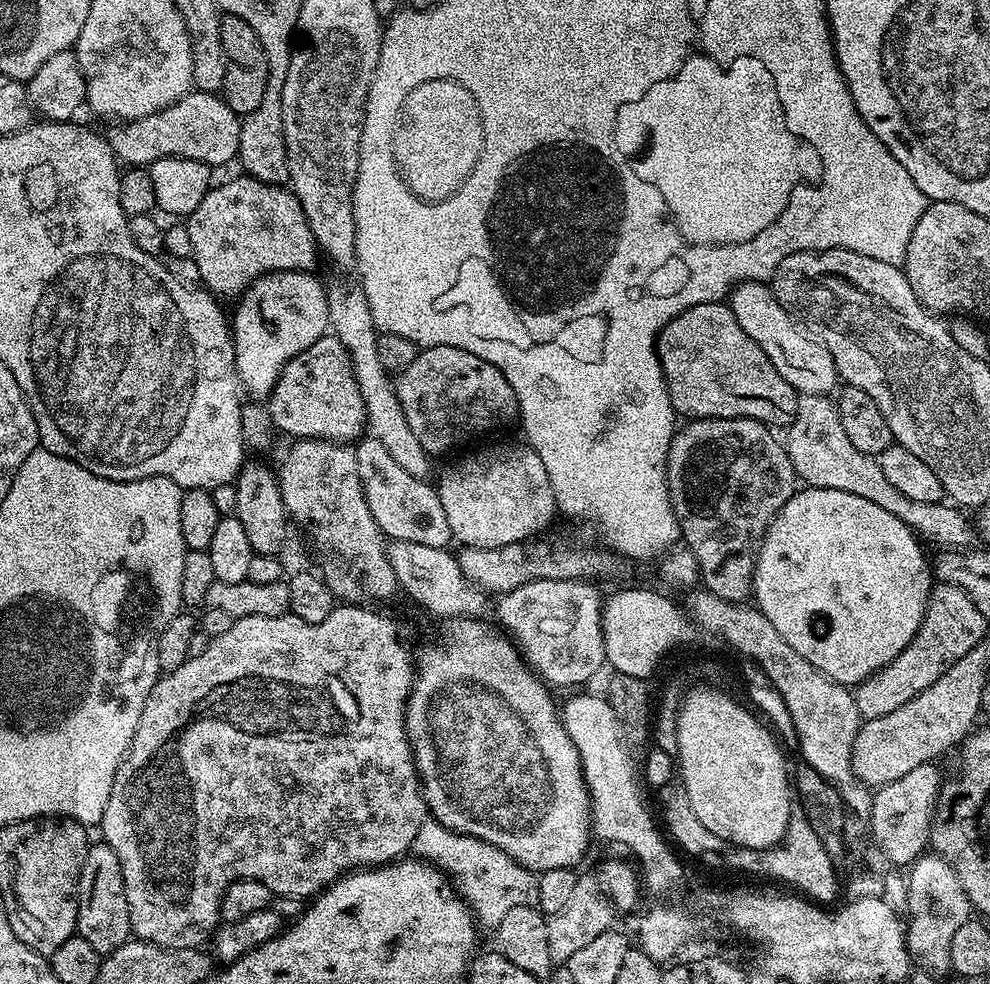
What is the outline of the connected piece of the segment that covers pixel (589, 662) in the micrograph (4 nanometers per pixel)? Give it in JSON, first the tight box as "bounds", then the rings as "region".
{"bounds":[495,580,605,688],"region":[[[530,580],[496,600],[495,619],[545,684],[572,688],[594,679],[605,667],[600,613],[605,597],[596,588],[586,580]]]}

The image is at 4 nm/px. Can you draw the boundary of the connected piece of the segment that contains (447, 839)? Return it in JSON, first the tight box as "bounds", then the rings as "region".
{"bounds":[411,816,537,930],"region":[[[431,816],[423,820],[411,851],[415,857],[427,860],[448,876],[483,927],[486,925],[488,929],[494,930],[507,911],[517,906],[537,905],[537,873],[521,866],[497,847],[472,835],[451,831]]]}

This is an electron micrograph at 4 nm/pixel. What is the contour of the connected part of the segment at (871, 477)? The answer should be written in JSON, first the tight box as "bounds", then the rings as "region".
{"bounds":[787,395,974,550],"region":[[[801,395],[796,402],[796,416],[787,425],[787,432],[788,457],[797,477],[807,487],[846,490],[846,494],[858,494],[858,498],[866,498],[874,502],[874,506],[882,506],[882,510],[894,514],[894,518],[916,533],[925,545],[937,544],[935,547],[940,550],[964,550],[971,545],[968,543],[972,540],[972,532],[974,536],[974,524],[963,516],[965,513],[959,507],[948,502],[913,502],[911,498],[906,498],[906,494],[898,494],[898,490],[890,486],[886,474],[882,474],[879,459],[862,454],[862,450],[858,450],[851,444],[850,438],[846,438],[836,400],[831,395]]]}

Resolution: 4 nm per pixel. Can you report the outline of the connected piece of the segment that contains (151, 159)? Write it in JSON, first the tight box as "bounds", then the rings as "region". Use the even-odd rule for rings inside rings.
{"bounds":[106,91,241,166],"region":[[[189,91],[178,102],[150,114],[146,118],[117,123],[106,132],[108,144],[117,161],[128,166],[147,166],[167,156],[194,158],[209,166],[228,164],[240,155],[241,117],[226,106],[214,92]]]}

